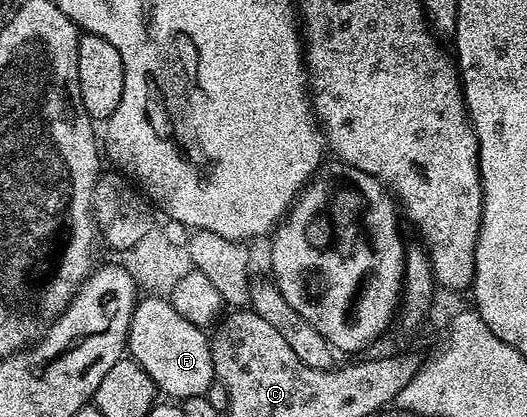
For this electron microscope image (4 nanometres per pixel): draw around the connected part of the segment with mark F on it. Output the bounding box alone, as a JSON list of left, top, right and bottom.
[127,294,216,401]

